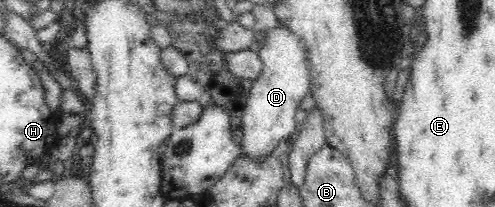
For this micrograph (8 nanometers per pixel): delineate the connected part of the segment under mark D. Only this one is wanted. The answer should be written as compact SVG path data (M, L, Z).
M280 22L273 29L266 28L260 35L258 58L261 62L260 76L252 81L249 97L242 115L243 136L241 151L254 160L260 160L271 153L276 144L287 139L298 127L296 110L303 98L312 95L312 71L308 66L308 53L300 38L288 26Z

